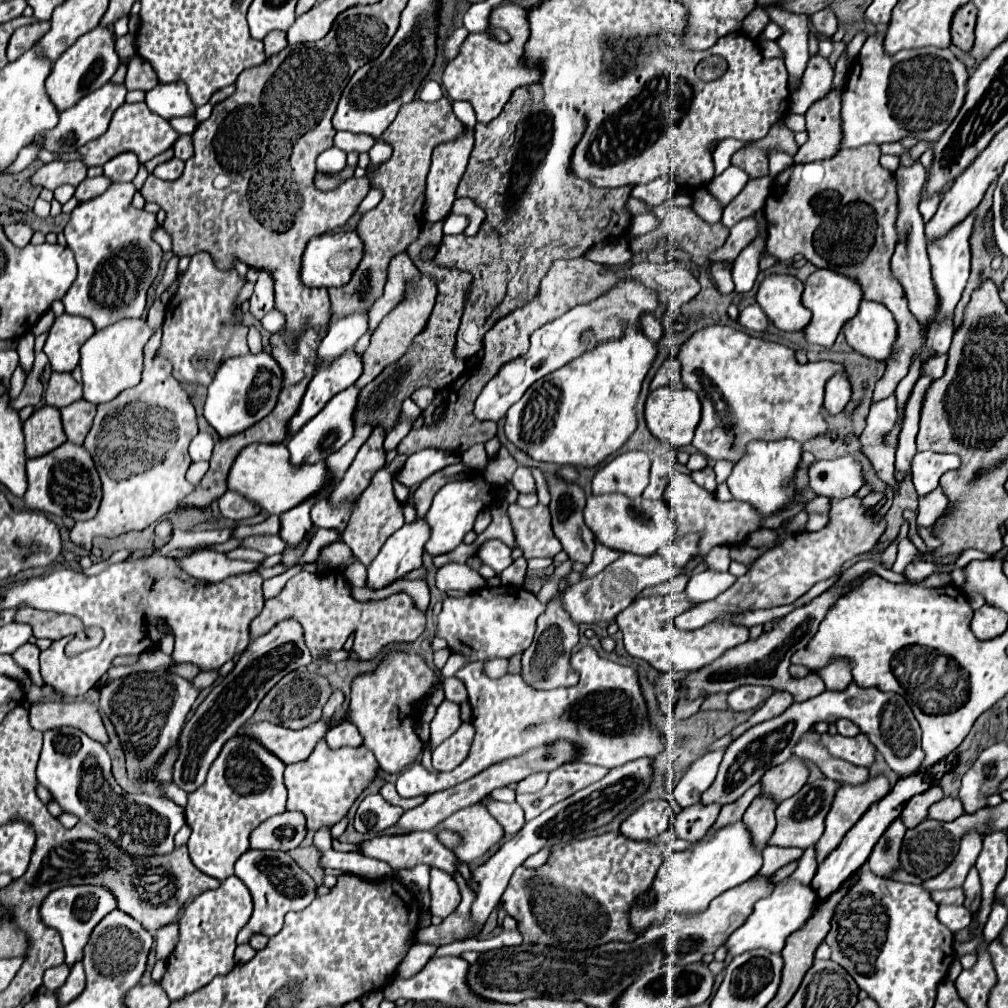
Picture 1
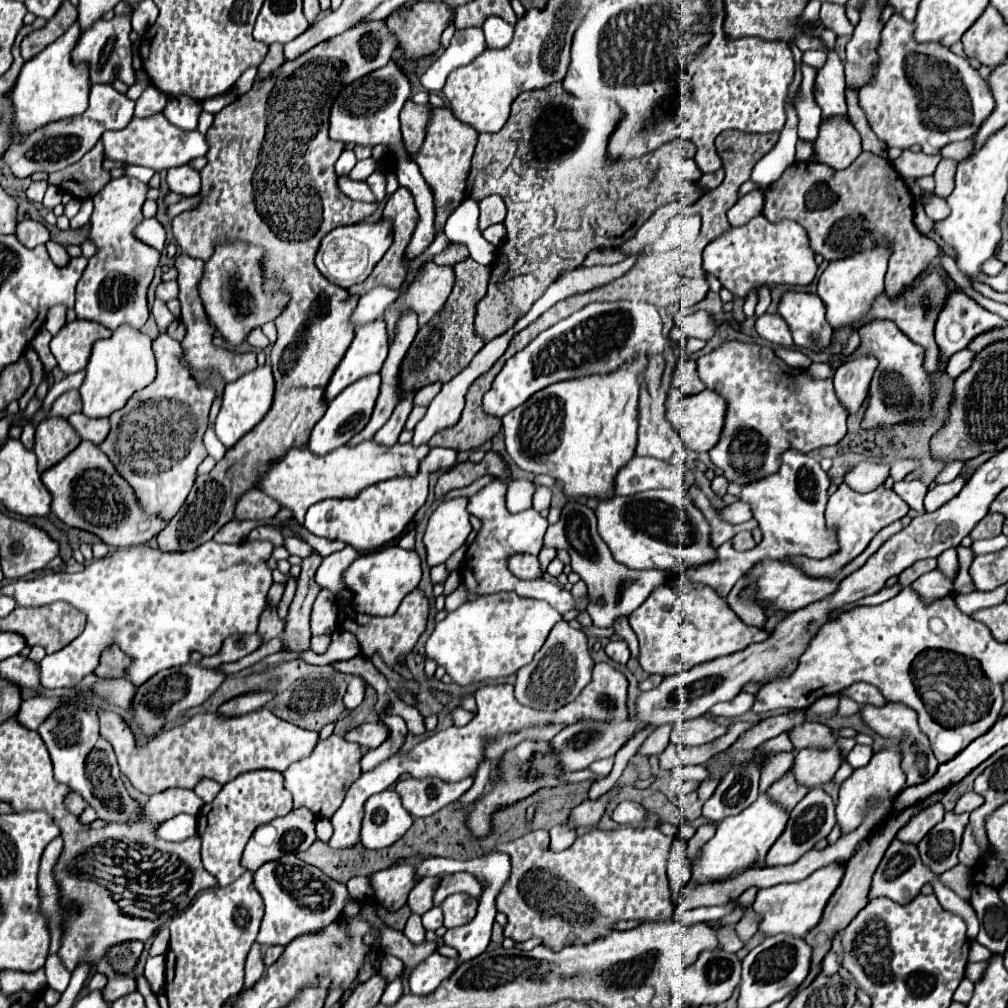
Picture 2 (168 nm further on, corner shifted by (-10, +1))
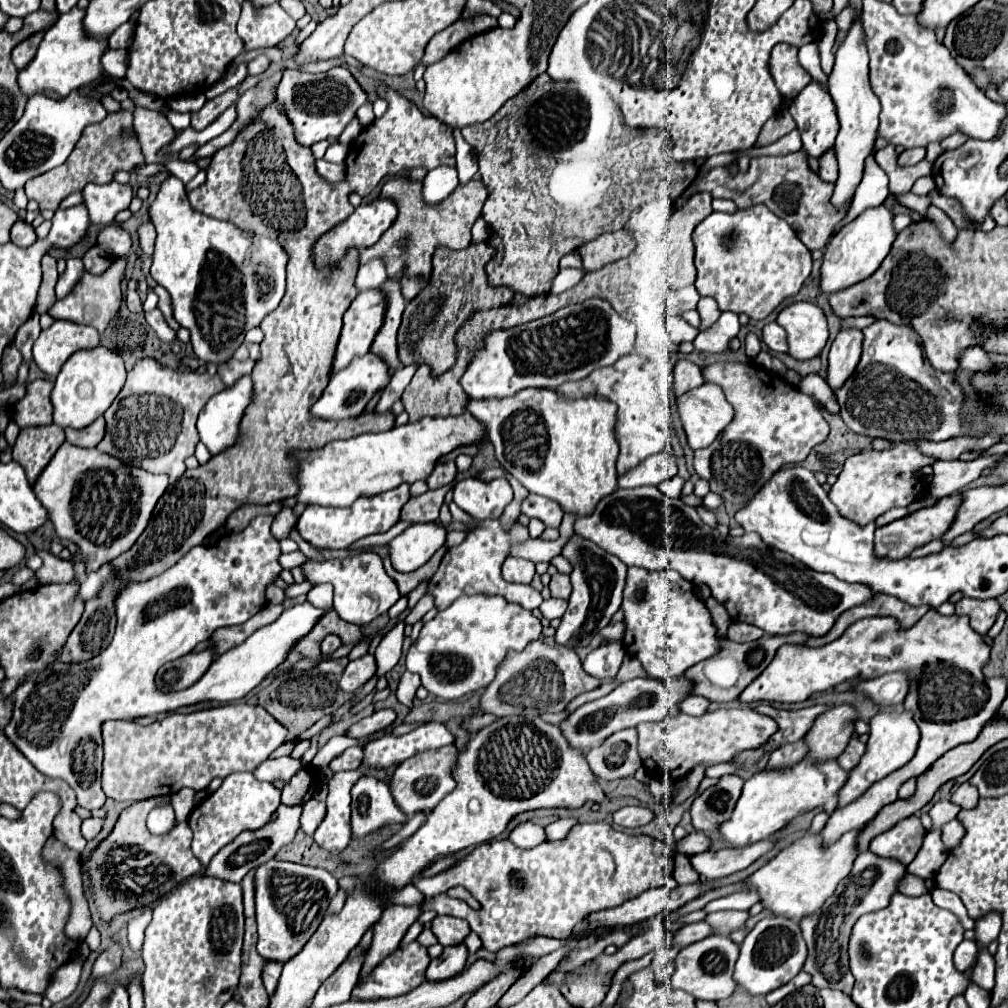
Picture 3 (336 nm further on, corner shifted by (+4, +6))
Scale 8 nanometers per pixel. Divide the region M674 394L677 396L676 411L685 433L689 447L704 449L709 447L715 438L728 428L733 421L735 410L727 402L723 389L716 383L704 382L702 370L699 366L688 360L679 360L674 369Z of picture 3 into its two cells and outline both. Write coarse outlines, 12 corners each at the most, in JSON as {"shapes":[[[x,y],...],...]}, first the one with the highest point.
{"shapes":[[[688,360],[676,363],[677,398],[704,383],[701,368]],[[716,383],[680,395],[677,417],[693,451],[709,447],[735,410]]]}

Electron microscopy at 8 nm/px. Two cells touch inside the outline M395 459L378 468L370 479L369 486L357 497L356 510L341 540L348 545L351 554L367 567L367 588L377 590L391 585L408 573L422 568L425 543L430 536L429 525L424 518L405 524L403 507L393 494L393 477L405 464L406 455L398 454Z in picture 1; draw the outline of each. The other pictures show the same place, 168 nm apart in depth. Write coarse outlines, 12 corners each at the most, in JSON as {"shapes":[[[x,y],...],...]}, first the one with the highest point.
{"shapes":[[[406,455],[378,468],[341,540],[368,566],[403,527],[393,477]],[[424,518],[403,524],[366,566],[366,587],[383,589],[422,568]]]}

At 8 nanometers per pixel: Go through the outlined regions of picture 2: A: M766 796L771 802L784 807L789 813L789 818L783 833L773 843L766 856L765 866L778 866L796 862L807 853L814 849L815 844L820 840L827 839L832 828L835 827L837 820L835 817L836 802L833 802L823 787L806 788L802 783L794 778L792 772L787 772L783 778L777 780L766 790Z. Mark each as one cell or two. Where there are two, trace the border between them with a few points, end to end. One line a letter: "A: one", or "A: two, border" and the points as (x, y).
A: two, border (810, 788), (800, 800), (788, 811)

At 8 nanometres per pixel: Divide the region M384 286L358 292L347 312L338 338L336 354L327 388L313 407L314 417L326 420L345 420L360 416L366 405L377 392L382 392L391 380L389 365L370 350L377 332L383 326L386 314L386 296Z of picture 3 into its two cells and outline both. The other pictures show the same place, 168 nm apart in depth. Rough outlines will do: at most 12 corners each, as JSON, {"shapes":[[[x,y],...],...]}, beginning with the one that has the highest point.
{"shapes":[[[384,286],[358,292],[331,374],[370,351],[386,314]],[[372,350],[331,374],[314,417],[360,416],[389,384],[389,365]]]}

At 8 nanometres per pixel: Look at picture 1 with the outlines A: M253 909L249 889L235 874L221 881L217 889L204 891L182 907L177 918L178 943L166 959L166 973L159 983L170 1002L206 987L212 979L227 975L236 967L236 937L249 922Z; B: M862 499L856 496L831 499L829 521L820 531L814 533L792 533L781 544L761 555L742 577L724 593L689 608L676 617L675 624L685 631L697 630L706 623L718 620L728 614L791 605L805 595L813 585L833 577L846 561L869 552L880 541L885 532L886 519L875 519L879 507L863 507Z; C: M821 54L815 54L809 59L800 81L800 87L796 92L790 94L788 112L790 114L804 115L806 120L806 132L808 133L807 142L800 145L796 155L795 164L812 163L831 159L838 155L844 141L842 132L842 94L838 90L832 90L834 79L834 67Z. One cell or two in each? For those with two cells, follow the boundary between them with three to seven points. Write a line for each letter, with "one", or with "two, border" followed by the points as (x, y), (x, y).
A: one
B: one
C: two, border (831, 89), (823, 98), (814, 103), (804, 115)

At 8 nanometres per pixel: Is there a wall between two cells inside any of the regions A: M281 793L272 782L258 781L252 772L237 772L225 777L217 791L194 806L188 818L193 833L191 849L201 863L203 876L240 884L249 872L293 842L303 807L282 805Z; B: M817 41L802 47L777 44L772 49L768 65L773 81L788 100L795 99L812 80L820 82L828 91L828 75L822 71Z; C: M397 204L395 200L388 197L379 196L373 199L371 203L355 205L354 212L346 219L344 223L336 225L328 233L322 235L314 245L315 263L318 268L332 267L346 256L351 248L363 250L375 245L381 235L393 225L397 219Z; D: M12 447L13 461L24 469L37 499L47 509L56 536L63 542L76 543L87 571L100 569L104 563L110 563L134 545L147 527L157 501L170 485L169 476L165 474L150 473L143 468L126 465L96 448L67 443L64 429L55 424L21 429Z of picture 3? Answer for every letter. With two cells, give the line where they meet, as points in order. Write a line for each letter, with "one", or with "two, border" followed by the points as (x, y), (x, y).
A: two, border (281, 804), (265, 824), (254, 830), (243, 830), (237, 834), (203, 869)
B: two, border (798, 49), (798, 63), (812, 79)
C: one
D: two, border (65, 439), (42, 469), (33, 486)

